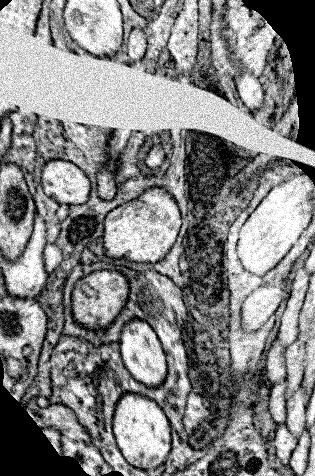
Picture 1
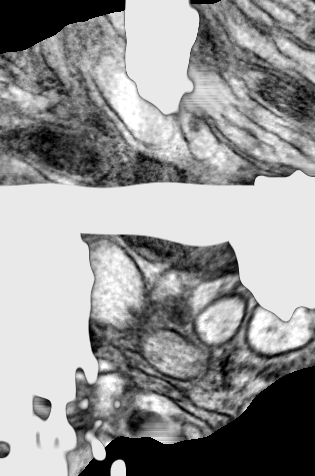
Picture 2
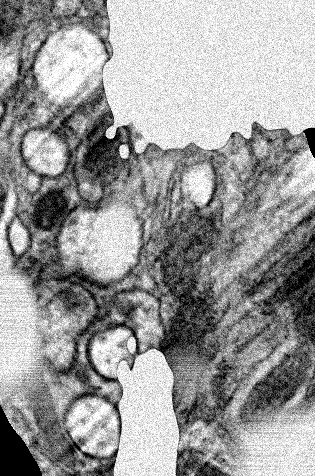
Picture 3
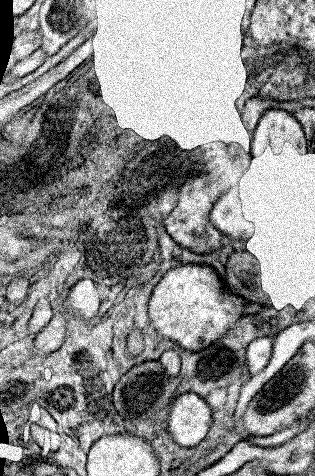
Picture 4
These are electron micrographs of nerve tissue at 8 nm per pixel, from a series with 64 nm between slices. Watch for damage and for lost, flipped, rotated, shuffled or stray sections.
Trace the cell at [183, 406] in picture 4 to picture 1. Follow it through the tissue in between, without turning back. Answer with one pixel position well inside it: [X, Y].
[65, 182]

